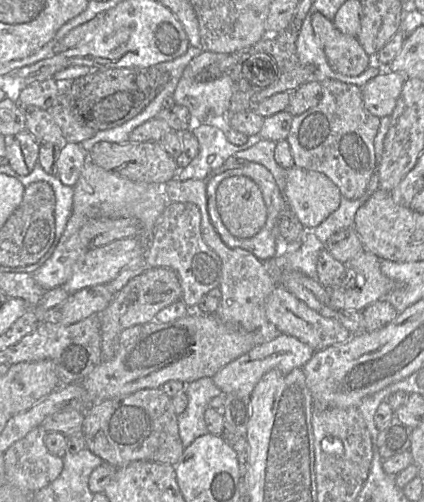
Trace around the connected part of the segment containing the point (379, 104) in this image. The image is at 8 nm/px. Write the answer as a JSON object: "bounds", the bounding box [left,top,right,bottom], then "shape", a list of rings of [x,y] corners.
{"bounds":[361,68,406,118],"shape":[[[383,68],[382,73],[371,78],[366,84],[361,88],[362,89],[362,99],[364,102],[365,108],[374,116],[378,118],[391,116],[397,99],[402,91],[403,84],[406,77],[398,72],[393,72]]]}

